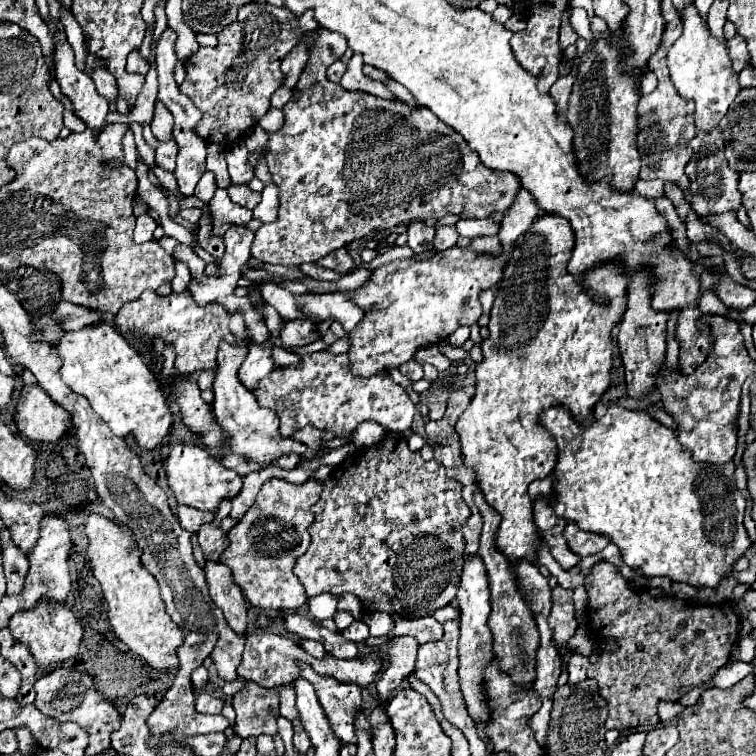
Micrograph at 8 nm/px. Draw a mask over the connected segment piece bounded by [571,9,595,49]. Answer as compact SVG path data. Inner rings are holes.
M573 9L573 15L571 15L571 25L573 25L573 29L579 33L579 37L584 38L587 41L588 46L591 49L595 42L595 38L592 36L593 34L589 28L587 11L585 11L585 9Z

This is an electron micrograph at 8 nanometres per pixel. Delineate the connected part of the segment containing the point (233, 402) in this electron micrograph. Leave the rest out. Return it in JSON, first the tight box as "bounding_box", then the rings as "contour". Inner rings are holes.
{"bounding_box":[213,337,307,463],"contour":[[[235,337],[235,343],[219,343],[219,371],[215,371],[215,381],[213,381],[213,391],[215,391],[215,401],[213,401],[213,413],[229,435],[229,449],[231,453],[241,453],[253,463],[269,463],[281,455],[289,453],[303,453],[307,447],[299,441],[293,439],[283,439],[279,435],[279,419],[271,409],[259,407],[255,395],[239,383],[239,367],[249,351],[251,337]]]}

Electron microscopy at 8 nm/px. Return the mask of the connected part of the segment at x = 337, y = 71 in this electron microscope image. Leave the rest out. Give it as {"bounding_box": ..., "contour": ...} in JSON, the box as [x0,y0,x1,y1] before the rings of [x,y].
{"bounding_box":[327,61,345,83],"contour":[[[335,61],[331,67],[329,67],[329,71],[327,71],[327,79],[329,81],[333,81],[333,83],[339,83],[341,81],[341,77],[343,77],[343,73],[345,73],[345,63],[343,61]]]}

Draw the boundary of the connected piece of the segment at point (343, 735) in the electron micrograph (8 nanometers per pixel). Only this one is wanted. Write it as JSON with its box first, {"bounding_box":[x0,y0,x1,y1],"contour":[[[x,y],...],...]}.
{"bounding_box":[299,663,363,743],"contour":[[[299,663],[299,667],[301,667],[301,677],[313,683],[319,703],[323,705],[335,729],[335,735],[343,743],[355,743],[355,711],[363,707],[361,687],[355,687],[353,683],[345,685],[339,683],[337,679],[323,677],[305,663]]]}

